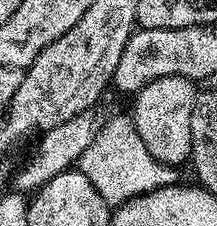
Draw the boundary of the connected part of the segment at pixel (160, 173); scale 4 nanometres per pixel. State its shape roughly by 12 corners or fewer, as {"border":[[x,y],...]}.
{"border":[[131,115],[105,119],[78,170],[110,206],[177,183]]}

